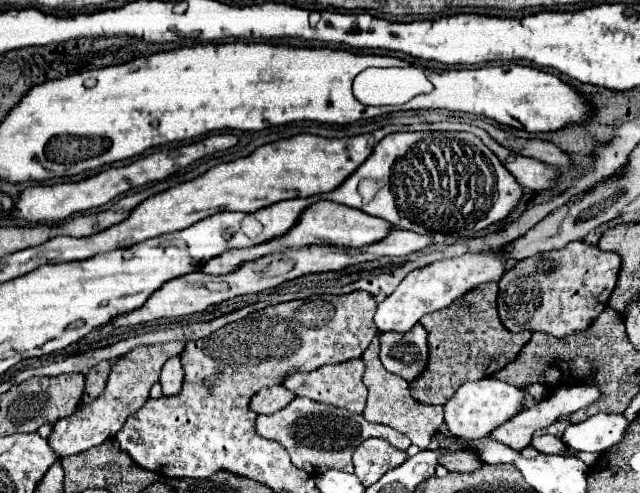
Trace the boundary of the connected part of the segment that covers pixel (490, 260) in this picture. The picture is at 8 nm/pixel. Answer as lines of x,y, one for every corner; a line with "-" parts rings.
487,250
487,252
473,252
465,254
457,260
439,260
431,266
419,268
409,272
403,282
397,286
397,290
387,296
383,302
379,302
375,312
375,324
381,332
407,332
413,328
421,316
447,308
453,300
457,300
461,294
477,288
477,284
483,282
497,282
501,280
505,272
505,260
501,260
499,250

